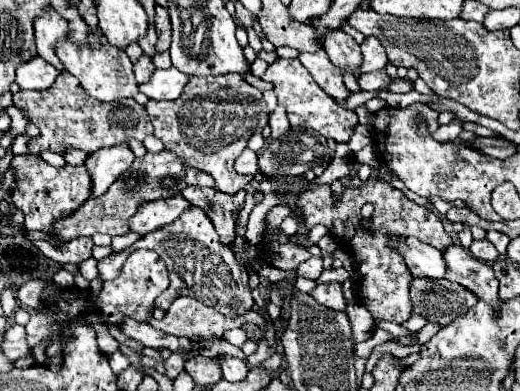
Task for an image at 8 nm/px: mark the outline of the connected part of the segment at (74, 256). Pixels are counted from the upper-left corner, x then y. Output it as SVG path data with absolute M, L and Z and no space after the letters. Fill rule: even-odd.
M75 238L71 242L67 242L63 248L53 248L49 242L43 242L43 240L31 240L39 252L55 262L61 262L61 264L67 264L67 262L83 262L87 258L91 258L91 250L93 250L93 240L91 238Z

